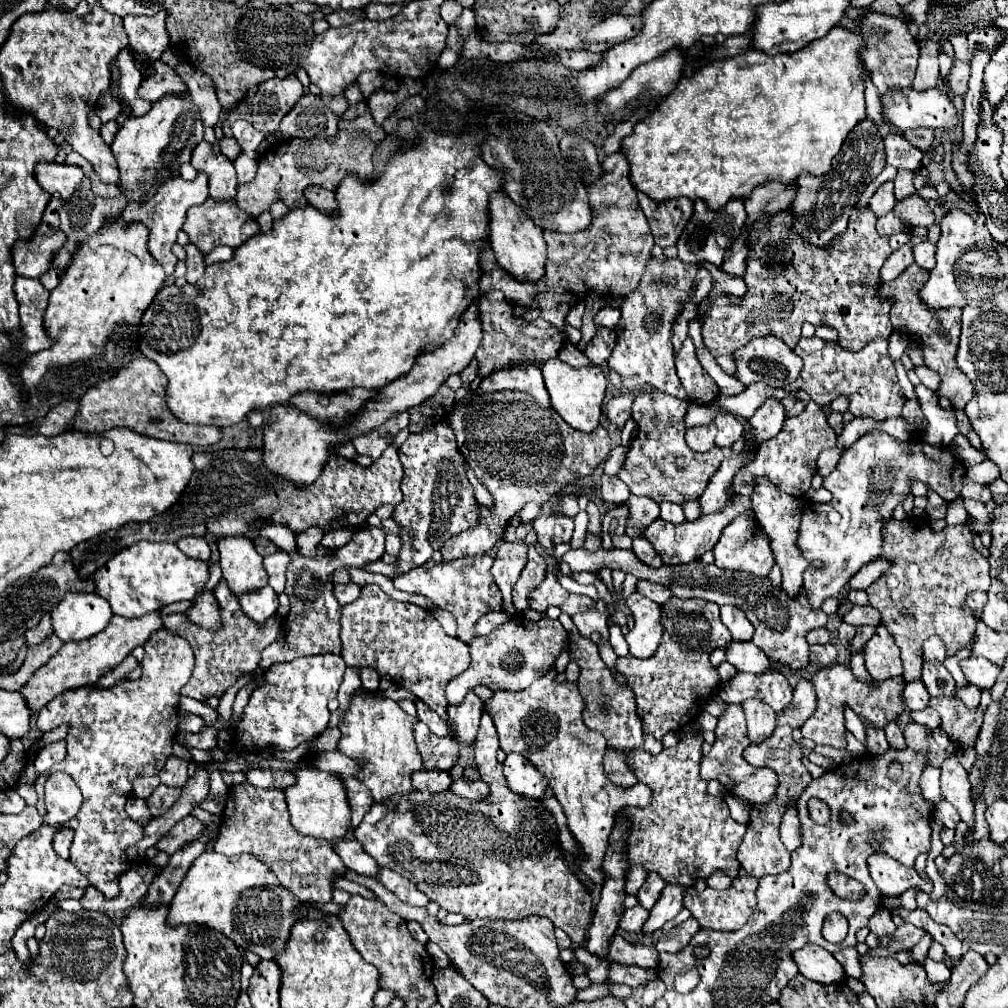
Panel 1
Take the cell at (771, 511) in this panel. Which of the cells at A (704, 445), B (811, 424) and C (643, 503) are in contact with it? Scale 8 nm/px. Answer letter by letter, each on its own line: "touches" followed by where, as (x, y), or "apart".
A: apart
B: touches (774, 486)
C: apart

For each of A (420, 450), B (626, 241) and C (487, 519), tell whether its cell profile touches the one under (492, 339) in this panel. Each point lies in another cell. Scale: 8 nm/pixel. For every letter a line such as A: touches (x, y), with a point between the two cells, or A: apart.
A: apart
B: touches (502, 292)
C: touches (492, 372)

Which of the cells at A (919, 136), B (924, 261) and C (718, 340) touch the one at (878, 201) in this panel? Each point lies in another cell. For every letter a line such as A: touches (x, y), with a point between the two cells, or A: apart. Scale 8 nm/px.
A: apart
B: apart
C: touches (871, 211)

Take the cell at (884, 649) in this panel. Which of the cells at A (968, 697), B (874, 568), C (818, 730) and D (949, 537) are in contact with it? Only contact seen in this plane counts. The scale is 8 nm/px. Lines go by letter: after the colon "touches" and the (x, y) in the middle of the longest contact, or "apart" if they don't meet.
A: apart
B: apart
C: touches (889, 678)
D: touches (896, 644)

